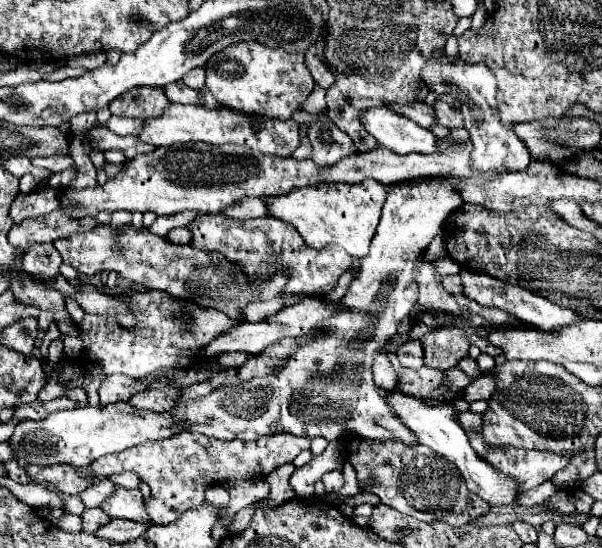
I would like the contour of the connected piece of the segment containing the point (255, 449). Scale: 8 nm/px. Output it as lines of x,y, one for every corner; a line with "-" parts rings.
180,433
164,441
144,443
122,451
122,453
102,456
92,463
94,477
82,479
74,469
48,469
38,465
28,465
26,471
40,485
54,485
66,495
80,495
86,487
104,481
112,473
134,471
144,483
150,485
150,503
146,511
156,525
166,525
178,519
186,509
204,503
206,487
222,483
226,479
260,479
266,477
276,467
290,463
300,451
310,449
310,439
300,439
288,433
278,437
262,437
256,441
220,441
198,433

